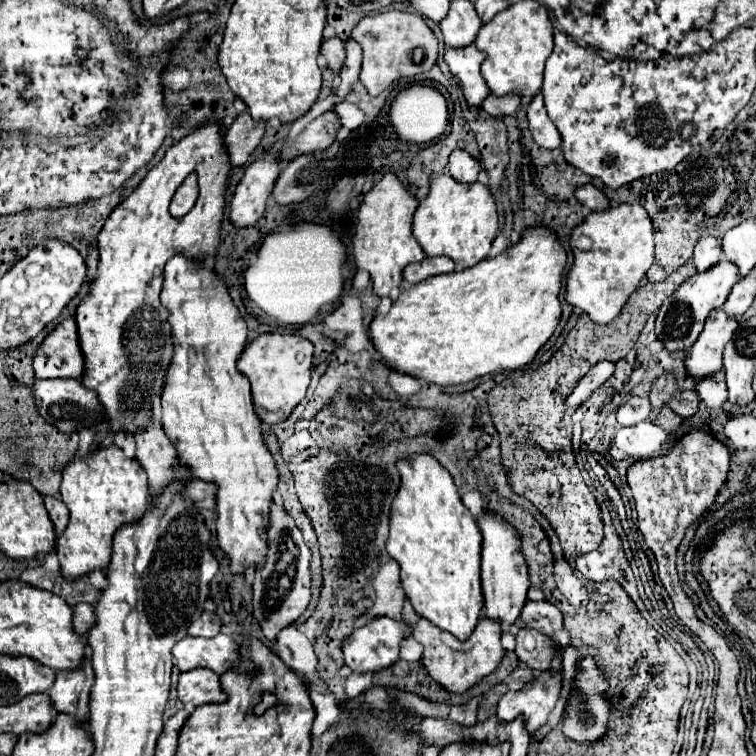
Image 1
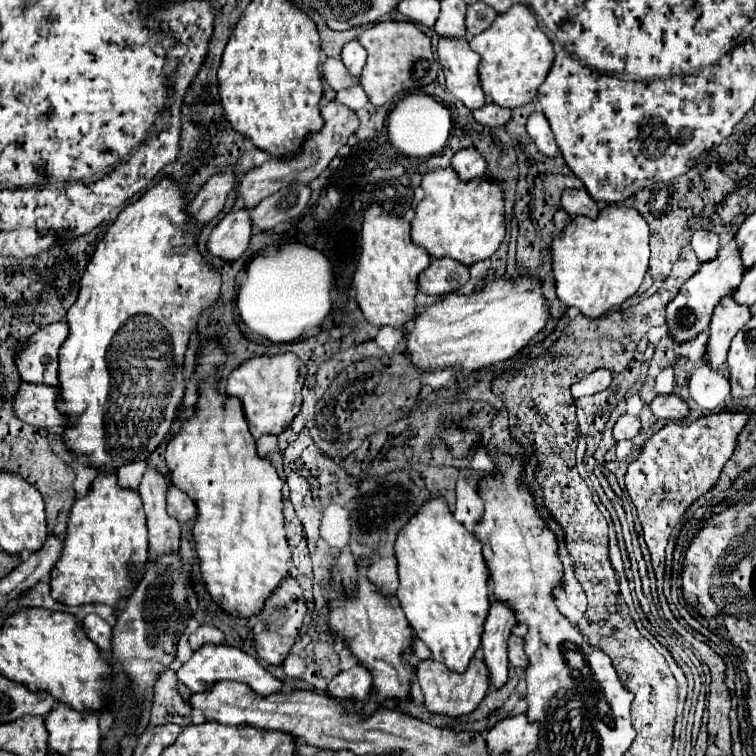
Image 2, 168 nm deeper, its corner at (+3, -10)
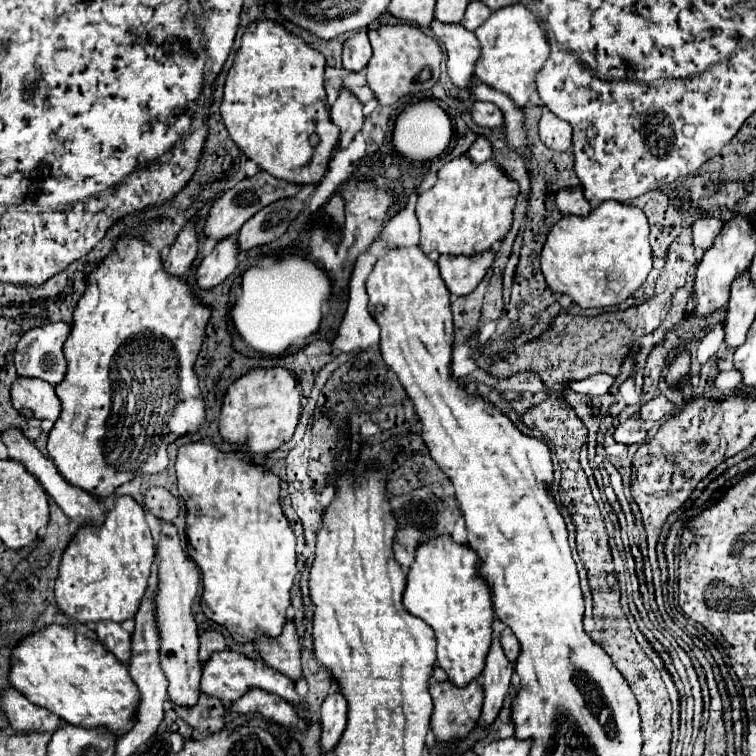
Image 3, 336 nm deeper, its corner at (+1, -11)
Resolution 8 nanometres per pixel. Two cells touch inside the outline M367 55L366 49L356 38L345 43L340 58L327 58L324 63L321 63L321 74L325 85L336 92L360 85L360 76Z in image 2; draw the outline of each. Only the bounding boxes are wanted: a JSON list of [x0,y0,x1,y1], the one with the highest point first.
[[340,38,367,78],[321,58,360,92]]

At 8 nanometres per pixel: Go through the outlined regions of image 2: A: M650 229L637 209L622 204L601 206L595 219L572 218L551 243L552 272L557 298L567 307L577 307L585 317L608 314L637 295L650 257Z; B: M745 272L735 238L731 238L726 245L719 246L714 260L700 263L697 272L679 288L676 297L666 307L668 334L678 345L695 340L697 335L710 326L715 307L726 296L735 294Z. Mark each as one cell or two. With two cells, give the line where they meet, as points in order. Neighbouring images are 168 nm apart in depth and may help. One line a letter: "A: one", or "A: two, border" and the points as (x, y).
A: one
B: one

